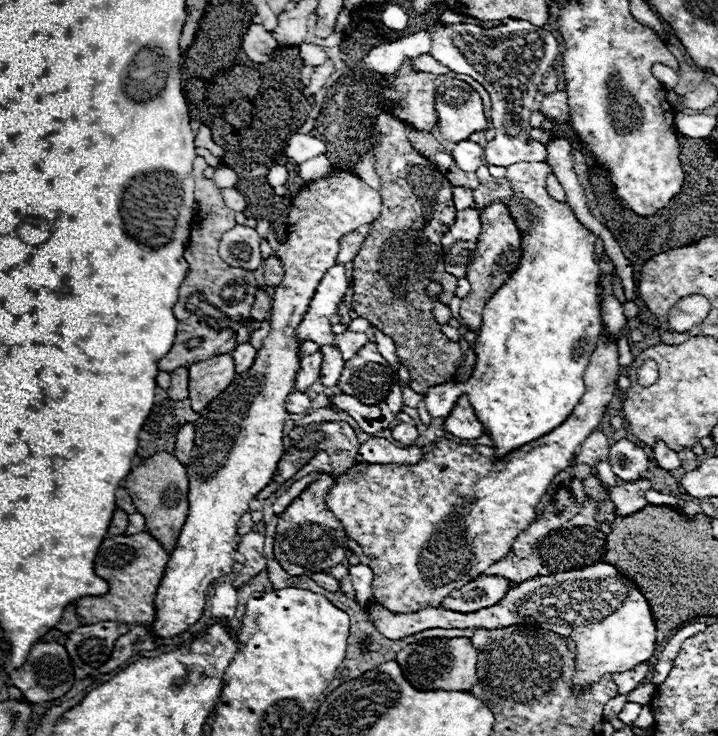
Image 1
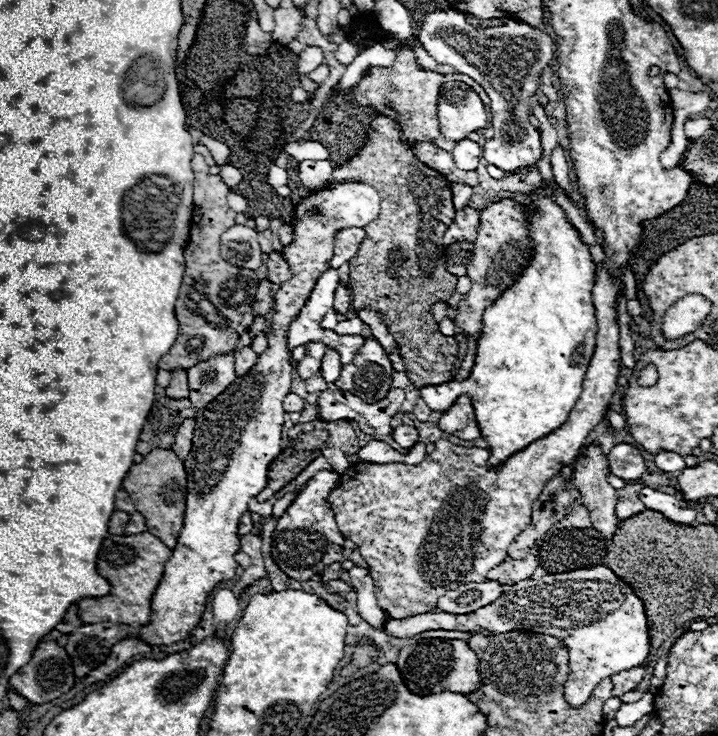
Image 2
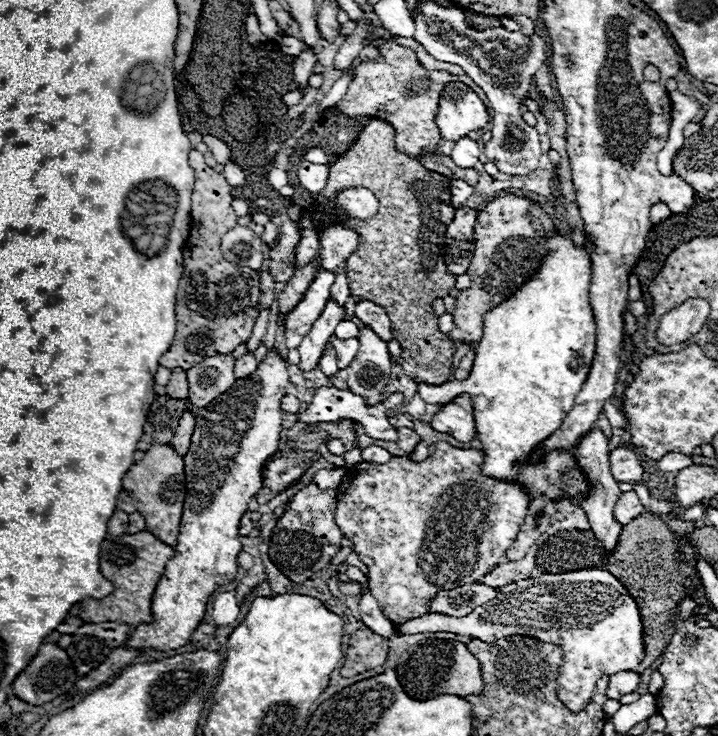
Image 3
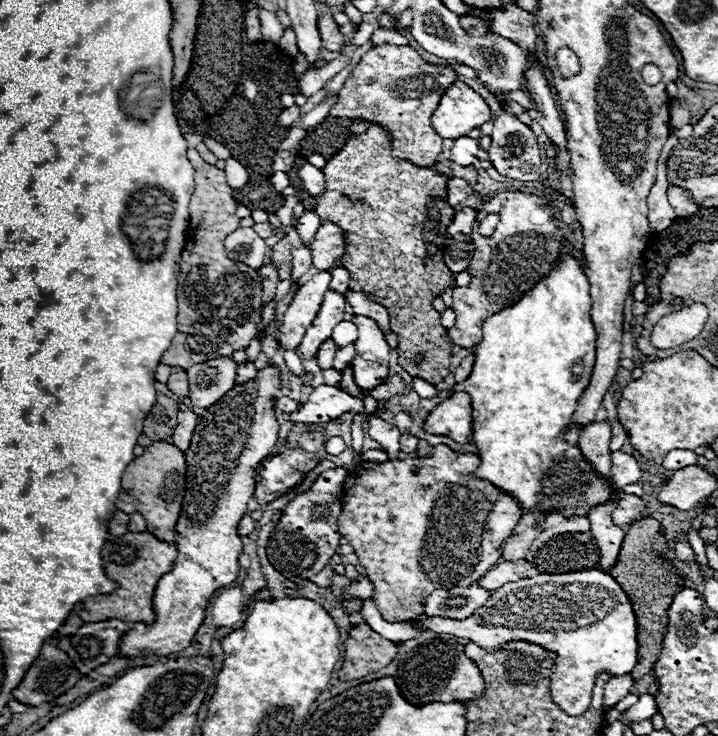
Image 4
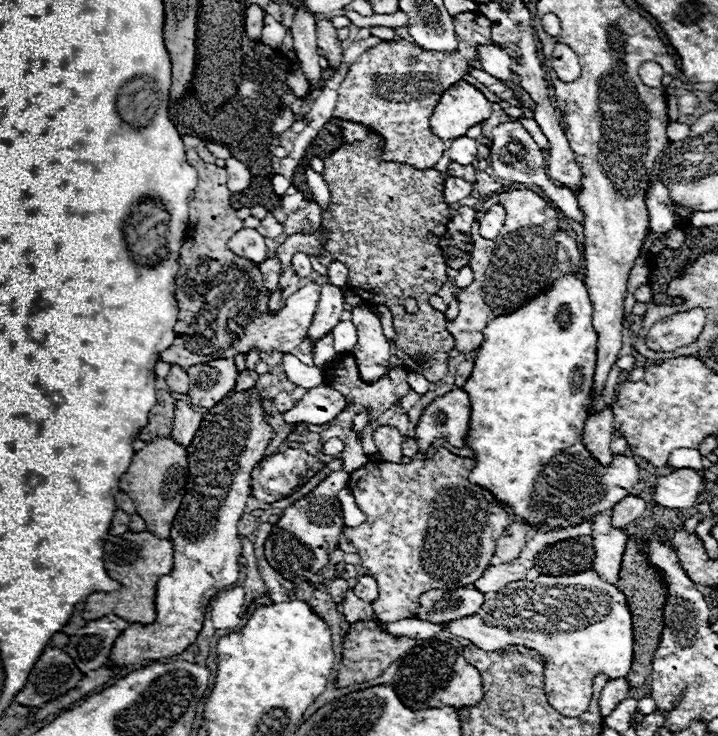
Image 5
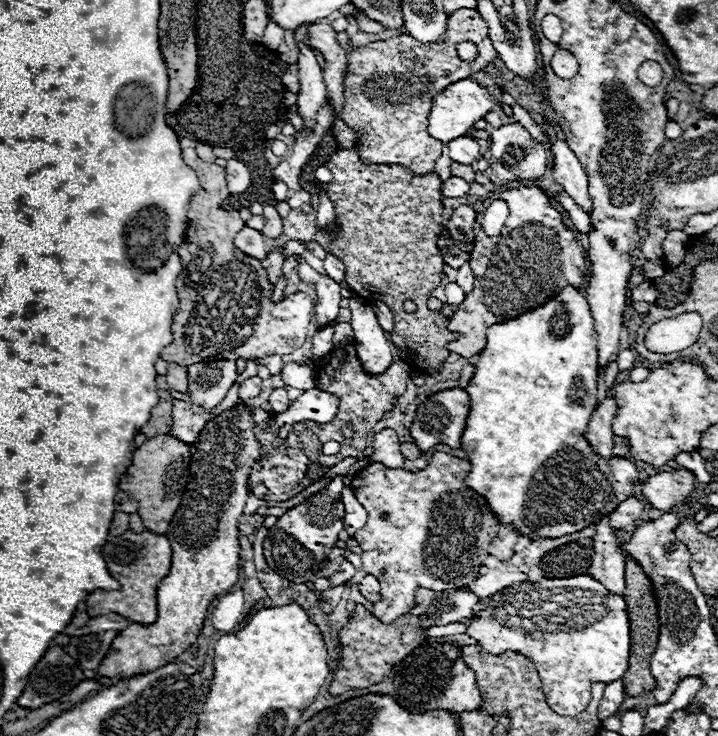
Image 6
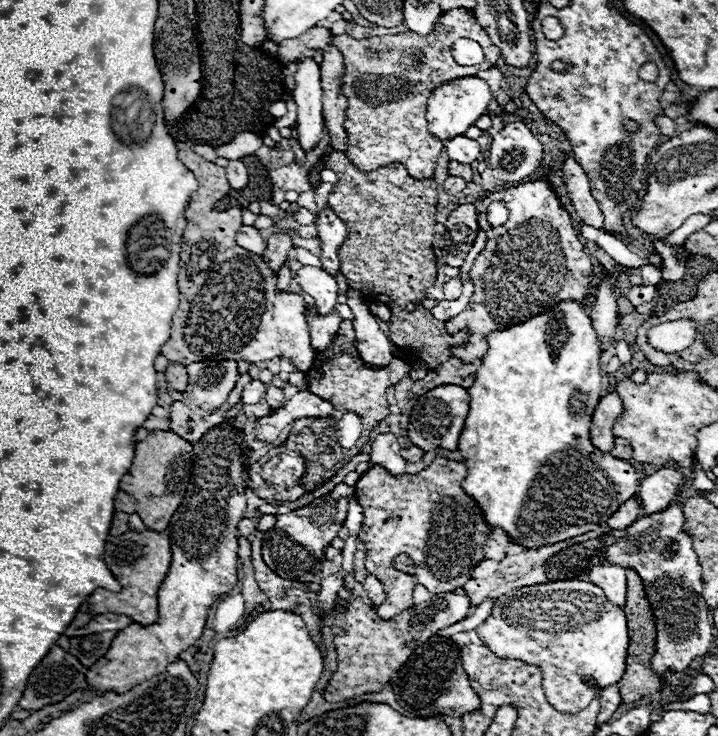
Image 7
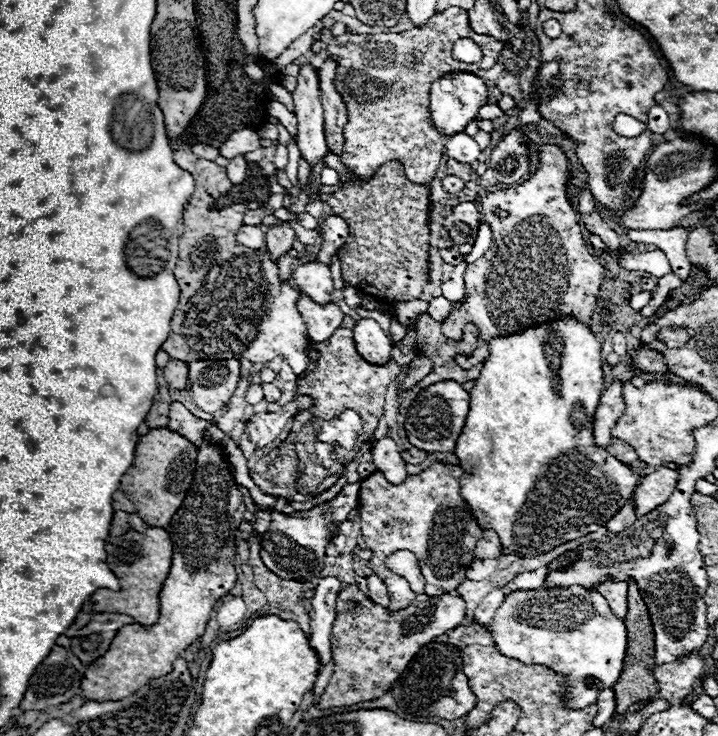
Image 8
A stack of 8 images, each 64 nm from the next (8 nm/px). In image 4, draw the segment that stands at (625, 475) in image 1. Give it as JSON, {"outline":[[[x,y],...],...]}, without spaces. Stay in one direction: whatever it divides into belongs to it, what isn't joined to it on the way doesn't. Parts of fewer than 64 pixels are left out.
{"outline":[[[616,450],[614,452],[614,466],[610,470],[610,476],[612,476],[614,484],[622,490],[626,484],[636,484],[642,476],[642,470],[640,470],[640,464],[636,462],[634,456],[630,456],[622,450]]]}

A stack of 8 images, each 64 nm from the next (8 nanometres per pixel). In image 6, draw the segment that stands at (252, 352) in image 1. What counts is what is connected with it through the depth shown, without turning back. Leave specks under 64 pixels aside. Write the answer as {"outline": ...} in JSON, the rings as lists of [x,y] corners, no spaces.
{"outline":[[[252,376],[252,378],[248,378],[248,380],[244,380],[242,384],[240,384],[240,398],[242,400],[250,400],[250,398],[254,398],[254,396],[258,396],[260,394],[260,386],[262,386],[262,380],[258,378],[258,376]]]}

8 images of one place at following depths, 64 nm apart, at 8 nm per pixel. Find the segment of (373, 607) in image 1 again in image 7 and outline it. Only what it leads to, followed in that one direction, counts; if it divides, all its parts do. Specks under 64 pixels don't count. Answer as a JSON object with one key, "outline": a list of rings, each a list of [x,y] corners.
{"outline":[[[554,580],[548,584],[522,586],[496,598],[490,616],[476,628],[476,634],[496,656],[524,660],[542,670],[542,688],[548,702],[562,714],[576,714],[594,700],[594,686],[610,686],[620,682],[628,656],[628,622],[624,610],[614,606],[604,590],[588,580]]]}

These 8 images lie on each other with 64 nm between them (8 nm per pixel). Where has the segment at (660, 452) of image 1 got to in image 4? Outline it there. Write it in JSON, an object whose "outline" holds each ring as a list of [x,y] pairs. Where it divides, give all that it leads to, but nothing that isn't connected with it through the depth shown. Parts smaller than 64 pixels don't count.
{"outline":[[[672,450],[672,452],[666,454],[662,468],[680,470],[680,468],[686,468],[686,466],[692,466],[692,464],[696,464],[696,454],[692,450]]]}

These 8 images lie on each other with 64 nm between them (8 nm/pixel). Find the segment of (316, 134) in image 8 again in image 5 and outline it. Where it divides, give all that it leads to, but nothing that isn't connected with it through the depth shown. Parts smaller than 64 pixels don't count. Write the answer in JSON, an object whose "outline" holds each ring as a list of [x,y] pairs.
{"outline":[[[300,2],[296,4],[296,14],[290,30],[294,36],[294,48],[296,48],[296,56],[300,60],[302,72],[314,84],[314,90],[322,90],[324,84],[320,84],[322,68],[318,64],[320,50],[316,44],[316,16],[308,12],[308,8]]]}

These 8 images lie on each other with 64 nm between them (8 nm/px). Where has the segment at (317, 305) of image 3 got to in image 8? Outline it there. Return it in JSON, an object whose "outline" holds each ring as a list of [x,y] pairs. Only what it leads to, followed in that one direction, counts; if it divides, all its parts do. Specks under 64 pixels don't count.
{"outline":[[[176,146],[174,160],[180,168],[188,170],[196,178],[196,190],[184,210],[184,234],[180,236],[180,252],[176,262],[176,280],[180,284],[180,300],[178,308],[172,316],[172,334],[162,344],[162,350],[168,352],[170,358],[192,362],[192,360],[240,360],[246,358],[254,364],[266,364],[276,356],[282,356],[296,374],[302,374],[308,368],[308,328],[296,308],[300,292],[290,288],[290,284],[282,284],[278,278],[278,264],[268,258],[266,252],[254,252],[240,246],[234,236],[242,226],[244,212],[248,208],[236,208],[230,214],[216,214],[218,210],[210,210],[210,204],[226,194],[232,188],[232,182],[226,176],[226,168],[218,166],[210,160],[202,160],[192,154],[190,146]]]}

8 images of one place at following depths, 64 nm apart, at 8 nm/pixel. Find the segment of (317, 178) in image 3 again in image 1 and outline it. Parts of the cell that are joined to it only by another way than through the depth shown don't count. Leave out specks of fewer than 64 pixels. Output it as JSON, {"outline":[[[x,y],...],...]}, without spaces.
{"outline":[[[320,154],[320,156],[314,156],[306,162],[302,162],[298,172],[300,172],[300,178],[304,182],[310,182],[312,178],[318,178],[320,174],[328,174],[328,170],[332,170],[332,164],[324,154]]]}

